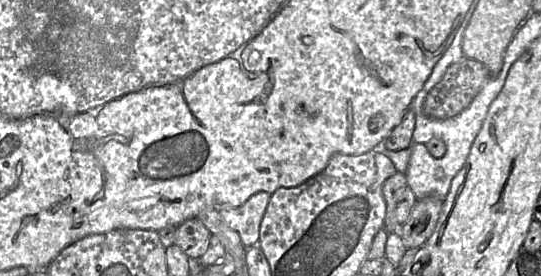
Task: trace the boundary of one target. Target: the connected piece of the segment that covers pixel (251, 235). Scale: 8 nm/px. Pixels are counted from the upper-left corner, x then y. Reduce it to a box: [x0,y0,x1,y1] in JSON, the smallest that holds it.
[217,191,271,248]

